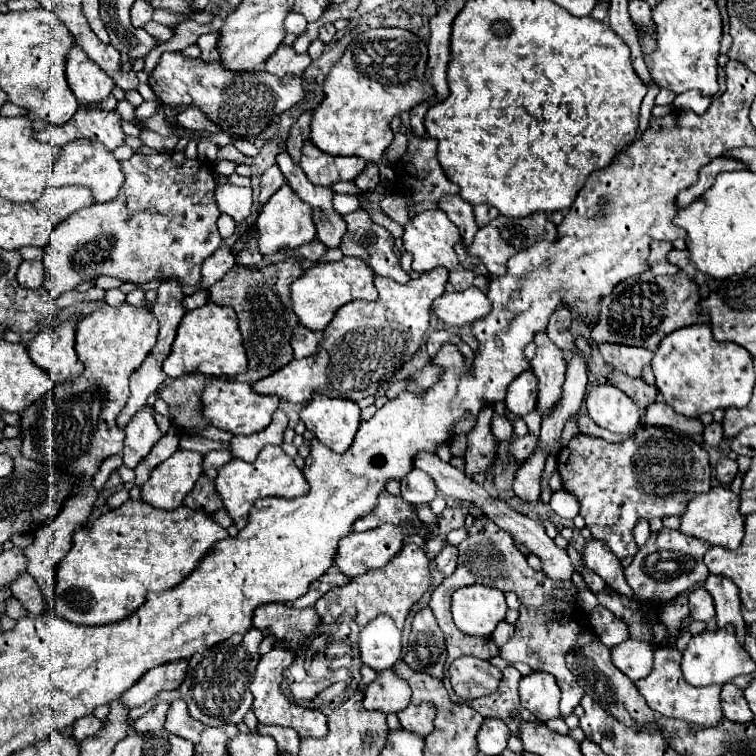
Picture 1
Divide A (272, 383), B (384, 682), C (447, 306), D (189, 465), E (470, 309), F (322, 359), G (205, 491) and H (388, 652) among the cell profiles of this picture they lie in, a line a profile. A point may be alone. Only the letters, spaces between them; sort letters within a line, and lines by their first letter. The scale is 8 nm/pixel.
A F
B
C E
D
G
H

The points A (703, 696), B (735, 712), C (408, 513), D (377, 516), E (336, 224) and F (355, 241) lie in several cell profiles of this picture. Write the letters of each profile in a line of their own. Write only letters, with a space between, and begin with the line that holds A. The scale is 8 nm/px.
A
B
C D
E
F

